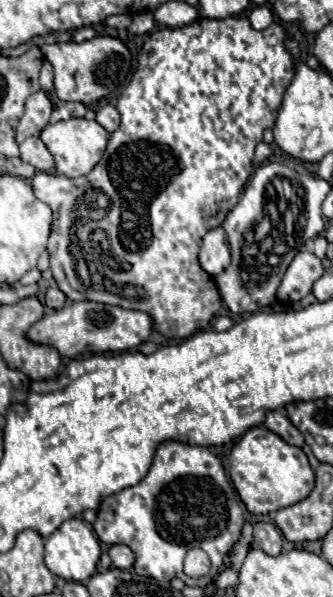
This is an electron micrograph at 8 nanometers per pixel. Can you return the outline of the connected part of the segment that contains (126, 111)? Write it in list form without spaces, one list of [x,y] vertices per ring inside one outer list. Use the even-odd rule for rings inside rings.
[[[200,17],[198,21],[184,25],[184,27],[164,27],[154,31],[148,41],[144,43],[142,51],[138,53],[138,67],[136,73],[132,75],[130,85],[124,89],[122,97],[118,99],[118,111],[120,111],[120,127],[110,135],[108,147],[104,151],[104,157],[98,161],[98,165],[80,179],[70,179],[60,173],[36,173],[30,181],[34,195],[48,203],[52,213],[54,213],[54,223],[52,223],[52,233],[48,241],[48,253],[50,253],[50,271],[54,275],[54,281],[58,283],[60,291],[72,299],[72,291],[80,295],[80,299],[86,301],[100,301],[106,305],[118,305],[122,309],[132,309],[132,311],[144,311],[150,315],[154,331],[168,339],[186,339],[196,331],[210,329],[210,323],[216,315],[216,311],[222,307],[222,299],[218,295],[214,279],[200,269],[198,263],[198,251],[202,237],[214,229],[220,227],[230,209],[236,205],[238,195],[242,193],[250,173],[252,173],[252,157],[256,145],[262,141],[264,129],[272,127],[276,121],[276,113],[280,109],[282,93],[290,85],[294,77],[294,65],[292,65],[292,55],[284,49],[284,39],[286,33],[282,25],[272,23],[264,31],[252,29],[250,21],[244,17],[226,17],[226,19],[208,19]],[[84,267],[94,267],[100,275],[110,279],[114,285],[86,285],[86,269]]]

